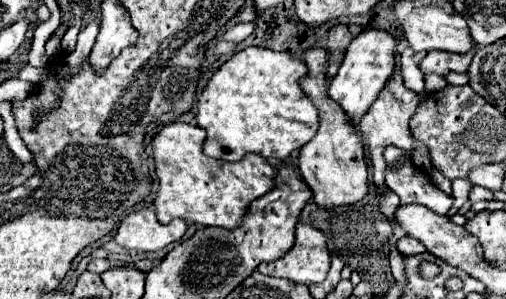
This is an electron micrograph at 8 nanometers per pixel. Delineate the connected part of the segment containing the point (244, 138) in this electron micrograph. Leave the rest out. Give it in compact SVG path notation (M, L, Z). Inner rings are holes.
M268 48L236 52L204 88L198 100L196 122L208 132L204 152L210 158L236 162L254 152L272 160L286 160L318 132L318 108L302 92L298 80L308 74L302 60Z

